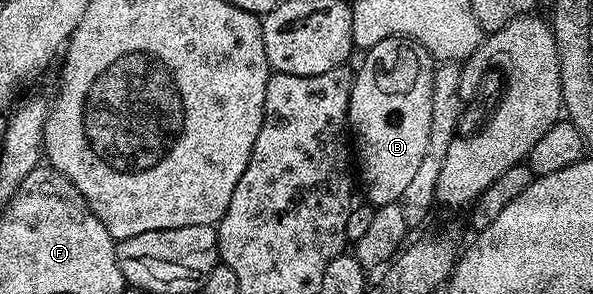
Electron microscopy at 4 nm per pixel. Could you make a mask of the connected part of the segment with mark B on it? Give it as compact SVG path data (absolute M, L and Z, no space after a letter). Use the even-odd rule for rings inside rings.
M399 36L384 38L374 44L363 55L364 63L354 74L352 95L348 105L348 126L350 134L356 137L354 158L360 161L358 178L364 181L364 194L369 203L376 208L388 208L391 202L399 203L404 197L410 180L418 173L418 164L428 151L430 140L430 108L432 107L432 71L434 59L427 50Z

